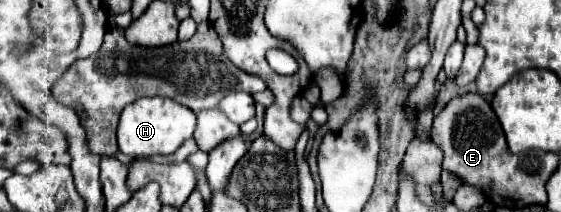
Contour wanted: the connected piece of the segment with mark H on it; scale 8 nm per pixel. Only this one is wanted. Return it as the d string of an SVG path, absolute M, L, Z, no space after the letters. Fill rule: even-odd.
M142 97L130 103L118 125L118 147L122 153L132 157L152 157L152 155L170 155L174 153L184 139L192 137L196 129L196 115L188 107L174 103L172 99L162 97Z

